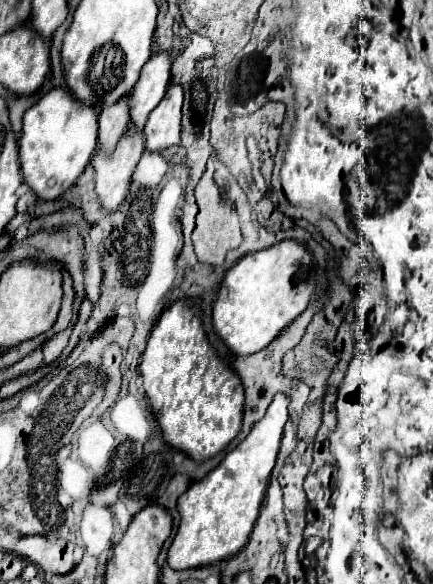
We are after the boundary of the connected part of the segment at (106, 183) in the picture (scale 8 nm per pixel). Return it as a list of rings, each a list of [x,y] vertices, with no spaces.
[[[128,128],[110,154],[102,148],[94,150],[92,166],[96,170],[96,194],[106,210],[116,210],[126,198],[130,178],[142,152],[144,134],[136,128]]]

